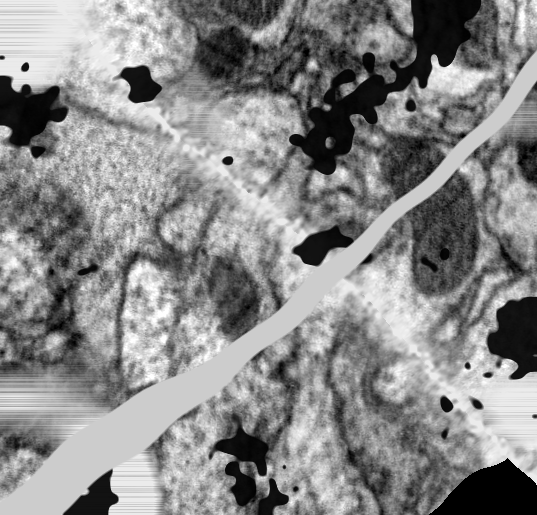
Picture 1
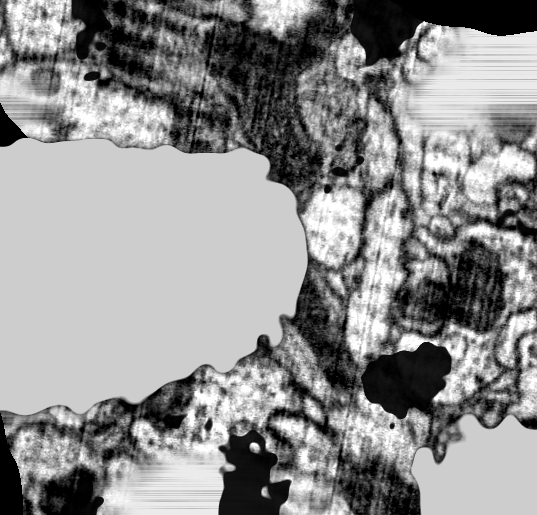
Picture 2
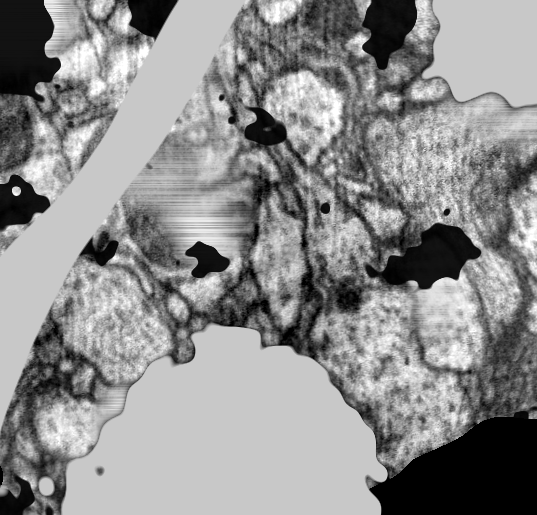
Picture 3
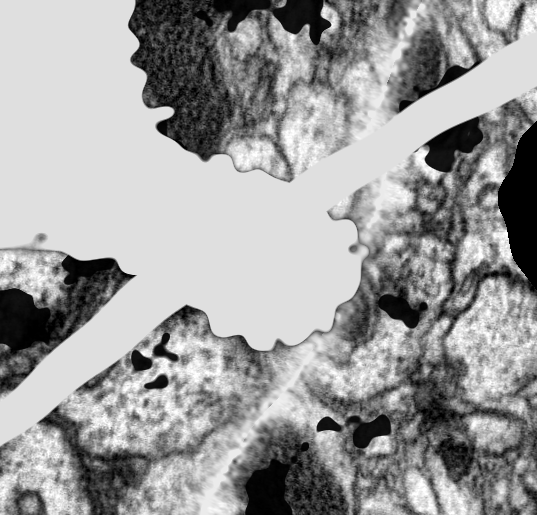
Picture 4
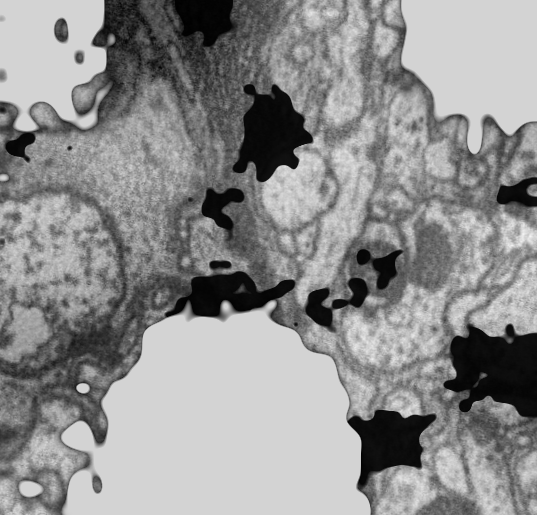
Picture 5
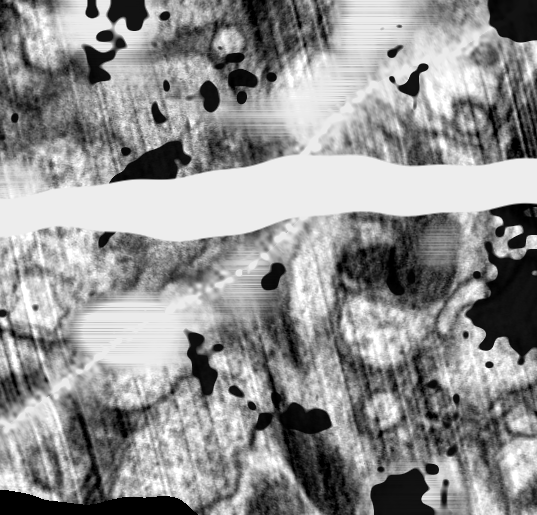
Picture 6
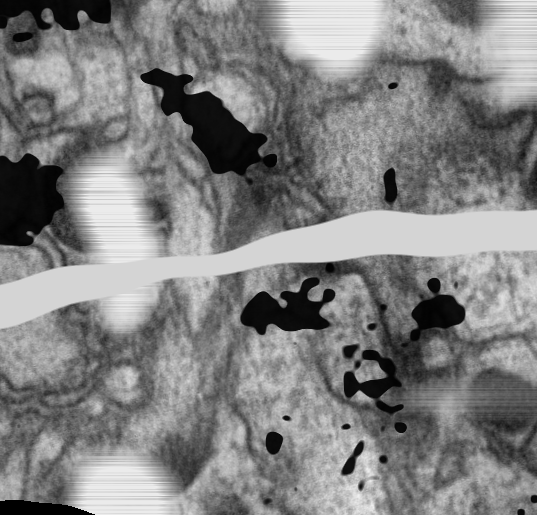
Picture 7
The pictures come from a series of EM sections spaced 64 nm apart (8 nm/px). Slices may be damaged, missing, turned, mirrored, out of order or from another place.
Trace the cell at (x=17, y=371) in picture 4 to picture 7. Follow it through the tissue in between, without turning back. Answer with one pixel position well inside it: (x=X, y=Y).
(x=506, y=387)

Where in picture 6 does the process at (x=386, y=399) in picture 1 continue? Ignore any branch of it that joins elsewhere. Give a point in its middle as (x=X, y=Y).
(x=384, y=411)

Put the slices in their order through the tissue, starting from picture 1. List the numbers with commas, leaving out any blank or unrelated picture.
1, 3, 7, 6, 2, 5, 4

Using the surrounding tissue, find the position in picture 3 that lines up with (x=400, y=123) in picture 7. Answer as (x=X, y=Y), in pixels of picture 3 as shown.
(x=475, y=123)

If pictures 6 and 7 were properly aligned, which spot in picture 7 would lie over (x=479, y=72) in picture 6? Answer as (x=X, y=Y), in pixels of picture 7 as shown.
(x=26, y=63)

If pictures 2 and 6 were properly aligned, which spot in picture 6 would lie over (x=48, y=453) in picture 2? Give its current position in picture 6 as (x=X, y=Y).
(x=3, y=357)

